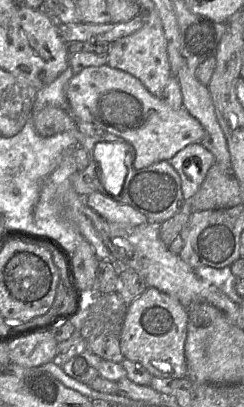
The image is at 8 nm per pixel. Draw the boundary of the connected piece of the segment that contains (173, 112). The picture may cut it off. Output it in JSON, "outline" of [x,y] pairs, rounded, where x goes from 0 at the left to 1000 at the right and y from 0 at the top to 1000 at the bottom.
{"outline":[[[443,157],[352,165],[303,182],[266,229],[311,295],[369,300],[529,354],[561,415],[689,396],[766,356],[824,351],[836,334],[828,307],[754,263],[697,263],[660,238],[619,231],[570,194]]]}

